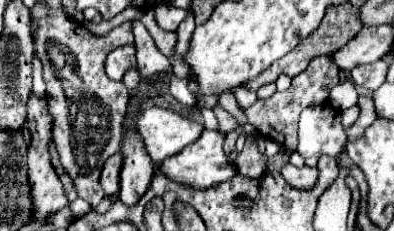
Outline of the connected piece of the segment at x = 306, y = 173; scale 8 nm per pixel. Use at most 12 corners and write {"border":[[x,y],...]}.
{"border":[[288,162],[280,174],[296,188],[316,182],[316,168],[296,168]]}

